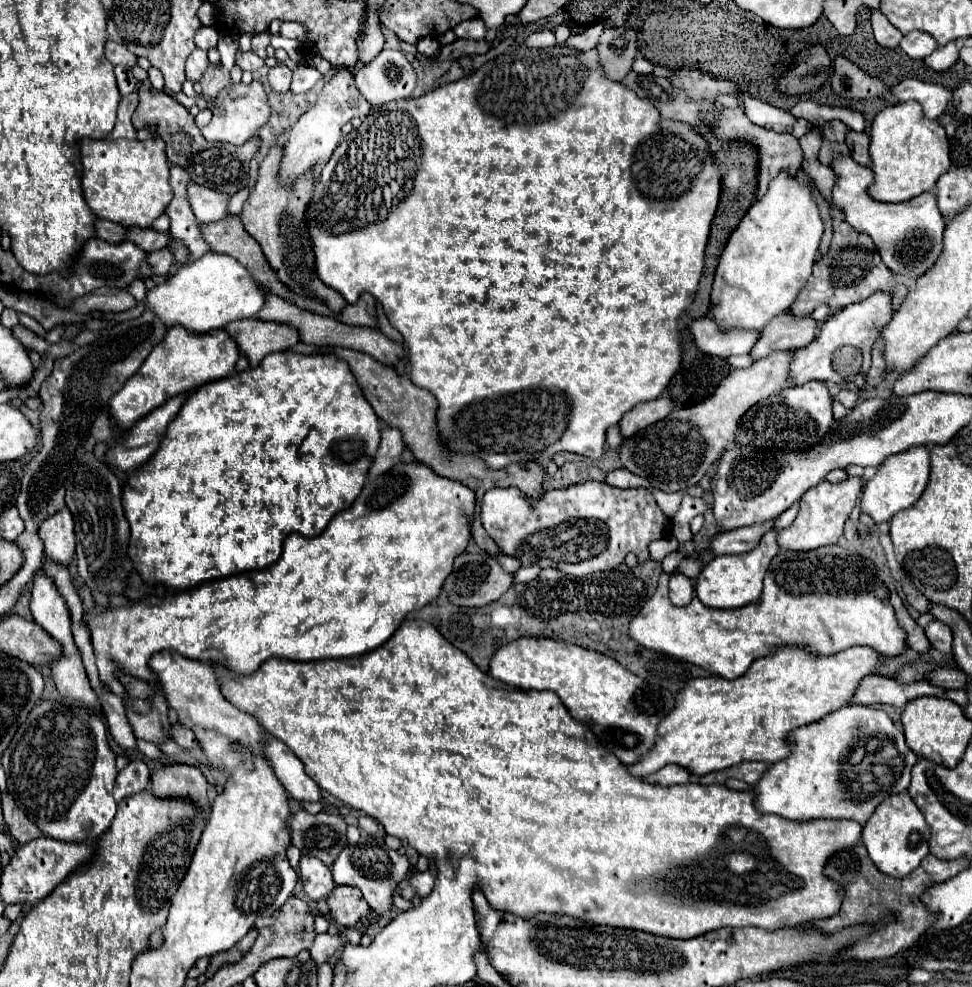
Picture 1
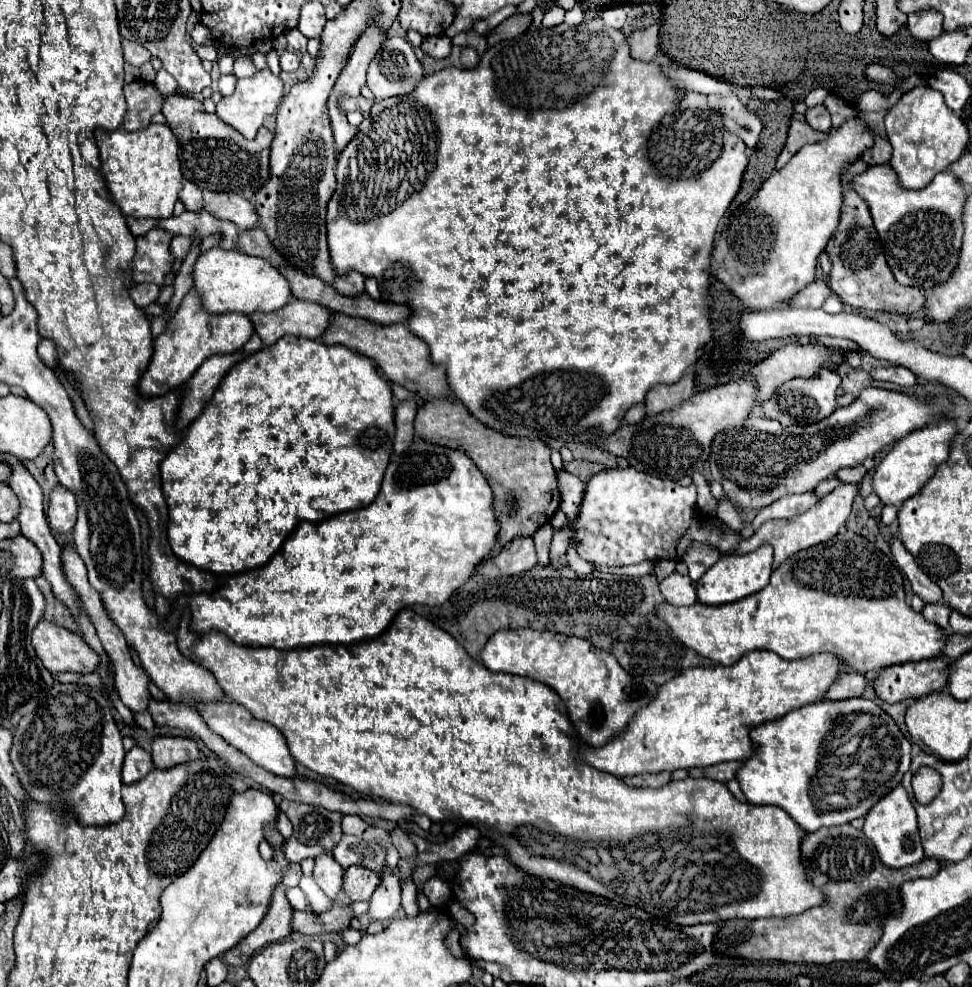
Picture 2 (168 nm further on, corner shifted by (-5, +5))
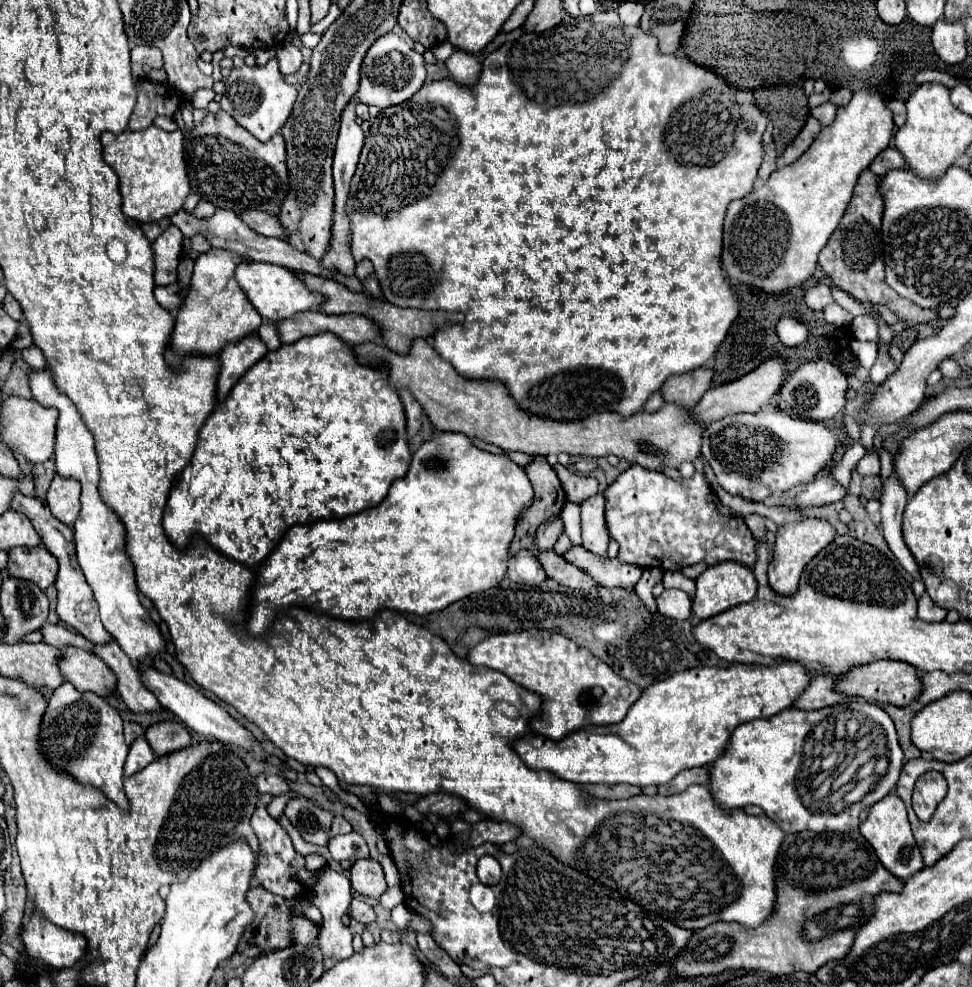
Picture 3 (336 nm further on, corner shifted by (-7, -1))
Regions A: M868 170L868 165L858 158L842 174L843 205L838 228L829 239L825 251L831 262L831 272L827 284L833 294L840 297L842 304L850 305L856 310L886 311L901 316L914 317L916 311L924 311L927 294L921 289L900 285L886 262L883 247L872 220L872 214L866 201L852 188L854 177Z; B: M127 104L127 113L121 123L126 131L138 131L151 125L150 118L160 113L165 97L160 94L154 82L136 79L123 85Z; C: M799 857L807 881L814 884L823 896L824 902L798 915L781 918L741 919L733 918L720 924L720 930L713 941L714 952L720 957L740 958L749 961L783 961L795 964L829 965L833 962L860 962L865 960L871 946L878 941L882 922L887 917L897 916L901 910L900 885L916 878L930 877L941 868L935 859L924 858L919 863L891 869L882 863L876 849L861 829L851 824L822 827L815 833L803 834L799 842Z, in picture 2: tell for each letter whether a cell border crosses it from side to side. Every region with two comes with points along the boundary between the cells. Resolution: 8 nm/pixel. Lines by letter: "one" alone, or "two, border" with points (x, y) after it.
A: one
B: one
C: one

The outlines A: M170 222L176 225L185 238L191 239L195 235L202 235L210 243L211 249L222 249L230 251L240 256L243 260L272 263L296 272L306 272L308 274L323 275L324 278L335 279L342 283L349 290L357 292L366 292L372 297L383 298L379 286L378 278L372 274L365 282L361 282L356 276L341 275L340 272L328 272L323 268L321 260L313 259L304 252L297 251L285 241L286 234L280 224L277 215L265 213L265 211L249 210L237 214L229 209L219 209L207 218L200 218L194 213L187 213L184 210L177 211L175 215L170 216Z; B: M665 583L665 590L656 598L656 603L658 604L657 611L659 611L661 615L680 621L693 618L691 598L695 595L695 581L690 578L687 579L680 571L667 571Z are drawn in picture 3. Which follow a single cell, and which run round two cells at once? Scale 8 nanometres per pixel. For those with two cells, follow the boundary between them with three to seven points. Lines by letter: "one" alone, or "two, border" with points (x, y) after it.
A: two, border (239, 214), (254, 231), (265, 236), (284, 239)
B: two, border (666, 587), (679, 588), (691, 597)

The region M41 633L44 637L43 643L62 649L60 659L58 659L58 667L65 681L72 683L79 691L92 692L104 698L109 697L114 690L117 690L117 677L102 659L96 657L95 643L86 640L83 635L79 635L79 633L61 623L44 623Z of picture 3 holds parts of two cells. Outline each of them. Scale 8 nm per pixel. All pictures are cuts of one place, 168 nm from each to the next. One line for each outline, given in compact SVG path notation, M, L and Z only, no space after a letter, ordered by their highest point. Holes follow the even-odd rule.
M44 623L41 633L44 637L43 643L53 645L61 649L67 645L73 645L95 654L95 643L86 640L83 635L79 635L79 633L75 632L73 629L65 626L65 624Z
M73 645L62 648L58 659L64 680L76 689L107 698L117 690L117 677L95 654Z

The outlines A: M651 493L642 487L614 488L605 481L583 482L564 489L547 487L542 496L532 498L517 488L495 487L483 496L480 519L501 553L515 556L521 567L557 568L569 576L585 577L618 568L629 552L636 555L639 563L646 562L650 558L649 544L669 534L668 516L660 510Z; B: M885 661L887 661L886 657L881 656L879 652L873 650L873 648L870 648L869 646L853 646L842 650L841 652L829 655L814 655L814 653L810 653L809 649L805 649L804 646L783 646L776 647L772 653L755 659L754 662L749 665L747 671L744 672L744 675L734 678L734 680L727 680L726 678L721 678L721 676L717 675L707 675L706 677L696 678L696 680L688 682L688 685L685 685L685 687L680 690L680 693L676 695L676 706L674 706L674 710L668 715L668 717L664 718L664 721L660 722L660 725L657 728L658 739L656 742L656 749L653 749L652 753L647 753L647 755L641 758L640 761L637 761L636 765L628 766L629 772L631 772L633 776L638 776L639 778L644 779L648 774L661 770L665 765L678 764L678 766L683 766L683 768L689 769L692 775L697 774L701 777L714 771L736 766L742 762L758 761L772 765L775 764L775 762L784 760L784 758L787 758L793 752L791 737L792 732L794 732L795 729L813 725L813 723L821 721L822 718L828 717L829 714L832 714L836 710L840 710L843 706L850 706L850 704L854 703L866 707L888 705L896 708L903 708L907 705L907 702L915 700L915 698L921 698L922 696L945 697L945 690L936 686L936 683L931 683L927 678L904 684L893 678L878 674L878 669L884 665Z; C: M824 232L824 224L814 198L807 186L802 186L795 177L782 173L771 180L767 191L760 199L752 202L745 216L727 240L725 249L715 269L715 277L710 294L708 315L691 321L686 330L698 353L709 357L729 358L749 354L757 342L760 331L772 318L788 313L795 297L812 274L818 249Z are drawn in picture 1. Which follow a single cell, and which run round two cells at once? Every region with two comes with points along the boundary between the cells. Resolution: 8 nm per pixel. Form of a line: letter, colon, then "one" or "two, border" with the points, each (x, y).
A: one
B: two, border (877, 673), (866, 676), (859, 683), (852, 695), (852, 702)
C: two, border (707, 316), (722, 331), (732, 328), (759, 331)

